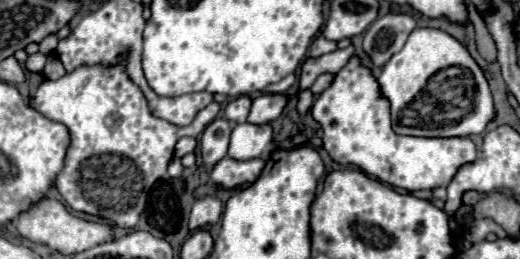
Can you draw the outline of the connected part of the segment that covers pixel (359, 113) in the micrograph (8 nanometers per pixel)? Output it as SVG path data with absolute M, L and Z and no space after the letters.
M354 54L348 64L334 76L332 84L316 98L312 106L312 118L322 126L322 142L324 150L336 164L354 164L368 176L378 178L394 188L402 190L434 190L438 186L448 186L460 166L470 164L476 160L476 146L466 138L414 138L414 136L400 136L392 130L390 122L390 100L380 92L380 82L372 74L370 68L362 64L362 60Z

